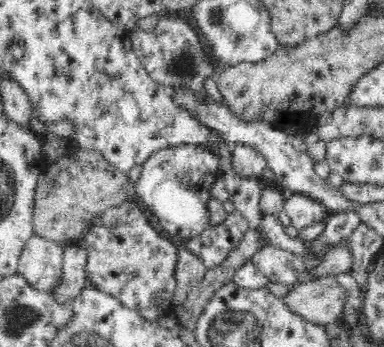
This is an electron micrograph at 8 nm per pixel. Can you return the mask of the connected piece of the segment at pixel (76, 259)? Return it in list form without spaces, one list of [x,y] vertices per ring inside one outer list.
[[[83,241],[69,242],[66,244],[64,266],[66,279],[64,285],[55,296],[62,302],[74,299],[82,293],[87,281],[87,263],[89,261],[89,246]]]

